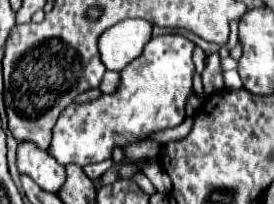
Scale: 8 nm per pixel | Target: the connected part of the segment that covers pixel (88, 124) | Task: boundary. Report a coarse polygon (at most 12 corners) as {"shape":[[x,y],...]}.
{"shape":[[150,39],[120,85],[70,103],[48,153],[60,165],[178,127],[194,93],[194,43]]}

